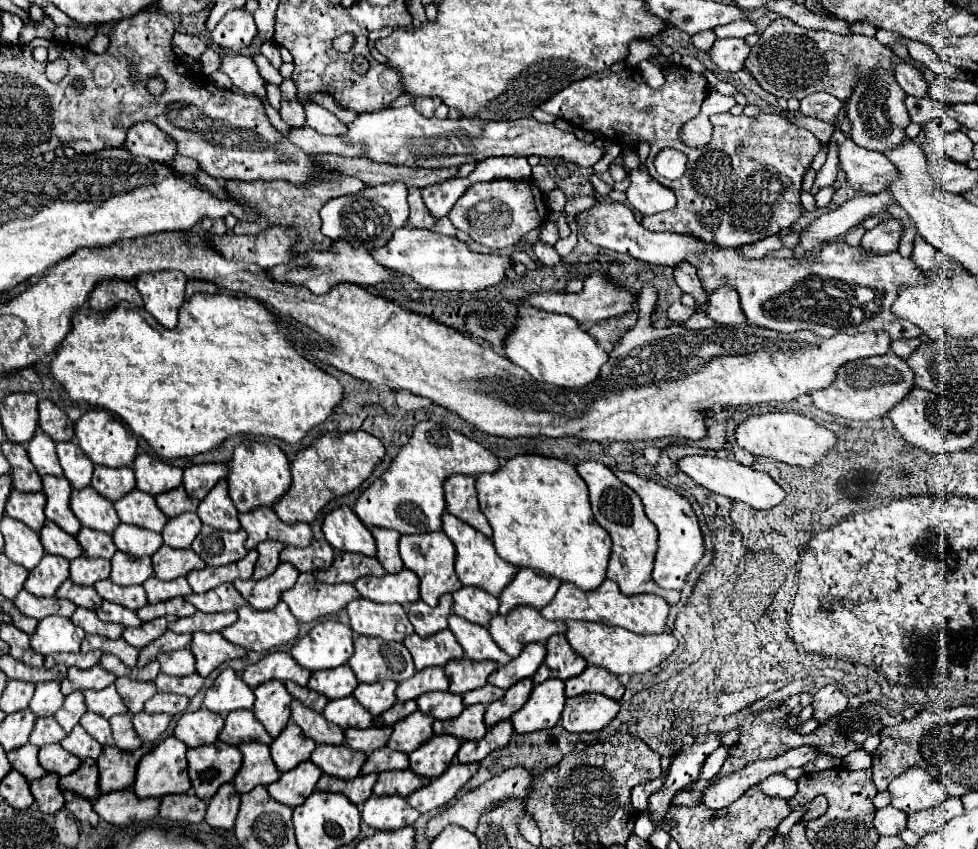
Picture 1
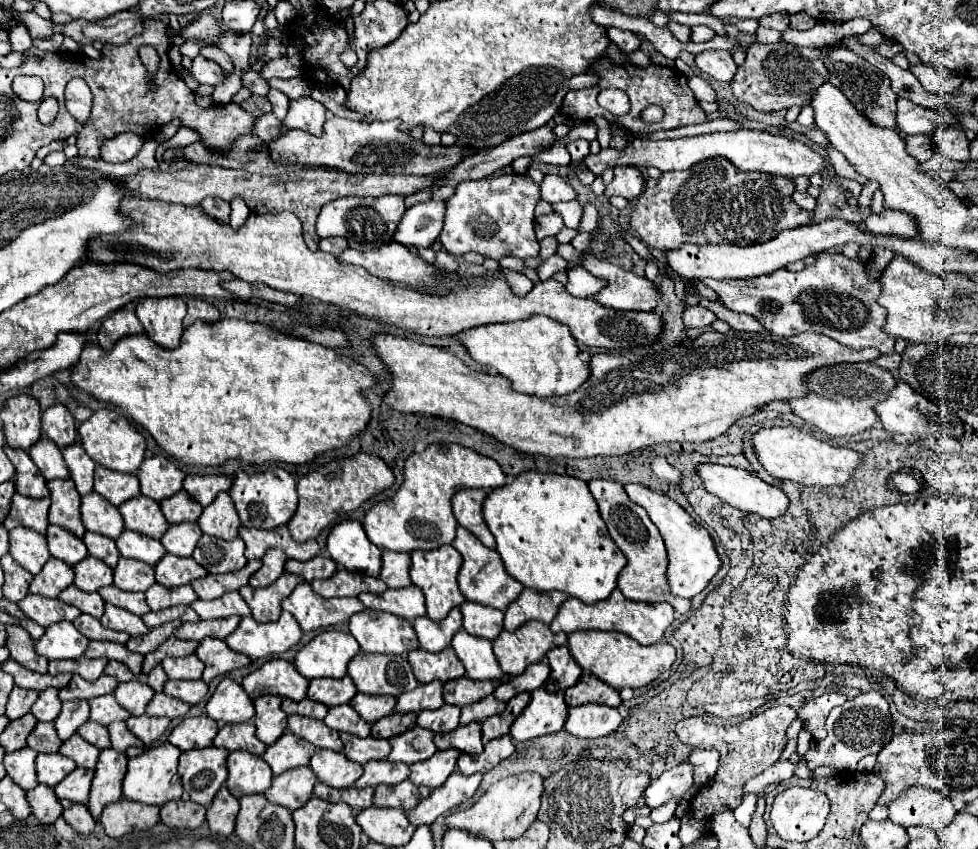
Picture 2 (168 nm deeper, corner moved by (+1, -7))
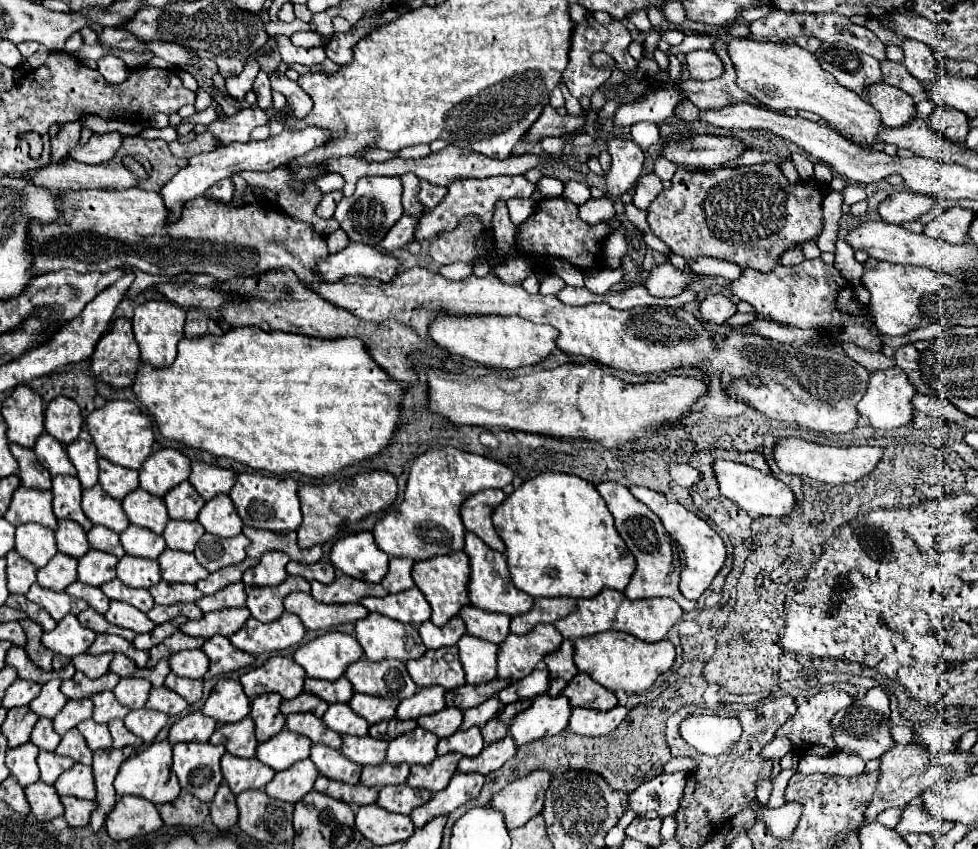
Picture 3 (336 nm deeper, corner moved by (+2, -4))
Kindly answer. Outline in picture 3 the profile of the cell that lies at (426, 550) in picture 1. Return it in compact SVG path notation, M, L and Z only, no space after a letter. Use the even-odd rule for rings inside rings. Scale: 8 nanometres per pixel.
M454 551L448 555L438 555L438 557L430 557L426 561L416 561L414 569L412 569L412 577L416 587L426 595L430 607L432 607L432 617L430 621L434 621L438 627L442 627L450 617L458 615L460 607L468 605L468 575L470 575L470 563L468 557L464 555L464 551Z

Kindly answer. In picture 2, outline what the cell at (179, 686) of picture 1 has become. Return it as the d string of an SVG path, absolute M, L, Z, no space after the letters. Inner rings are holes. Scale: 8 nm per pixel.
M167 680L163 692L193 706L205 698L207 684L203 680Z

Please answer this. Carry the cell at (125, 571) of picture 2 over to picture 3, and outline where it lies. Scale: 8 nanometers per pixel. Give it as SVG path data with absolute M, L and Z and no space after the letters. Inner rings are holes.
M124 555L118 561L118 579L128 587L142 587L148 589L160 581L158 563L152 559Z

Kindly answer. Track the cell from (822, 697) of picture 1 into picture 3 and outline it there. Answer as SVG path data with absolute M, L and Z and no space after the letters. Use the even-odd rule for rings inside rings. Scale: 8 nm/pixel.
M830 689L830 691L822 691L816 693L808 699L804 699L798 705L798 711L794 713L794 717L790 717L780 729L778 735L784 735L792 741L794 751L798 755L816 755L816 757L828 757L836 751L836 745L832 741L832 729L830 729L830 719L836 711L840 711L842 707L846 707L848 703L852 703L852 697L840 689Z

